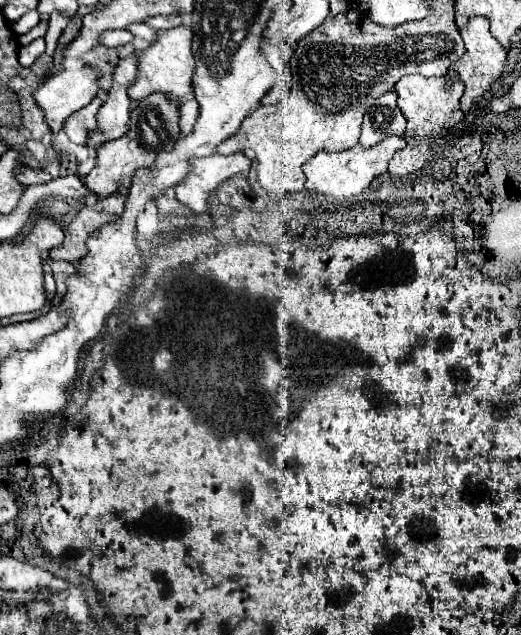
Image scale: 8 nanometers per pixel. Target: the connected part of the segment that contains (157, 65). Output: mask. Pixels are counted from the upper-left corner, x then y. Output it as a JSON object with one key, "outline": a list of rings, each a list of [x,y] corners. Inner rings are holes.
{"outline":[[[184,25],[174,29],[160,29],[156,37],[150,41],[150,45],[140,53],[140,73],[136,75],[132,87],[128,87],[130,99],[140,101],[154,91],[164,91],[174,101],[182,101],[182,97],[190,91],[194,71],[194,57],[190,43],[192,43],[192,31]]]}

